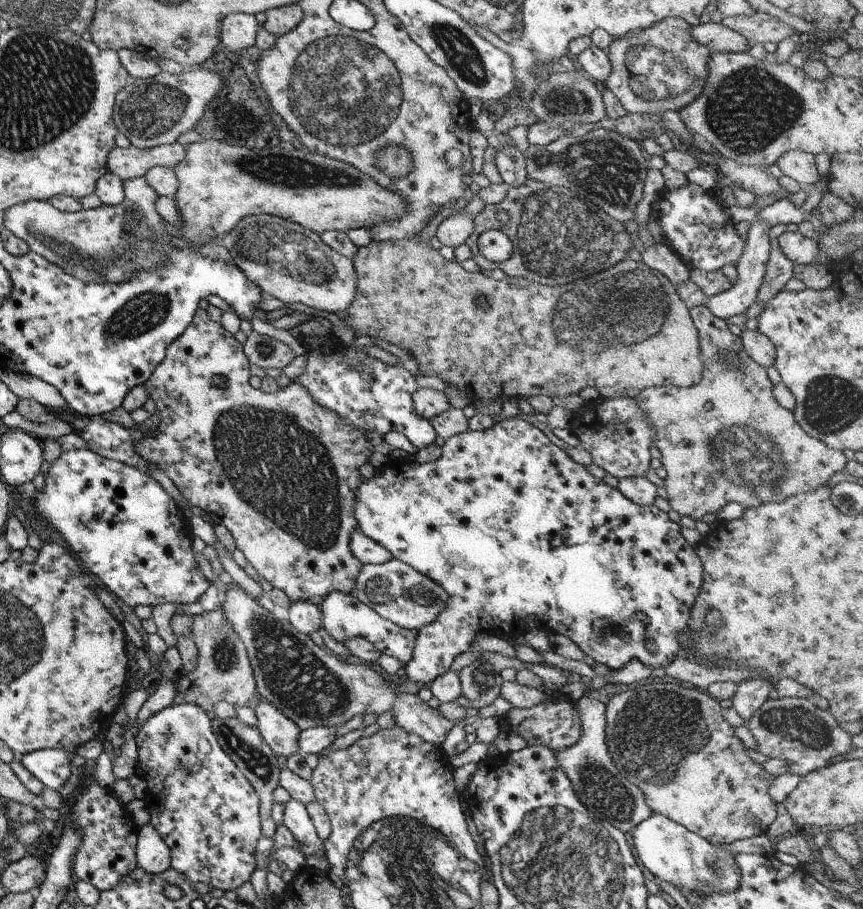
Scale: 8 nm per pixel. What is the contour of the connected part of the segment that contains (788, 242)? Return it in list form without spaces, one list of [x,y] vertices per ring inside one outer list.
[[[798,230],[782,232],[777,237],[781,252],[792,262],[800,265],[815,263],[819,256],[818,246],[814,238],[803,236]]]

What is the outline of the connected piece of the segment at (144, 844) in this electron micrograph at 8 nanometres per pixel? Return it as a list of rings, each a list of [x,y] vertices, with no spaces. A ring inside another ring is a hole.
[[[147,823],[136,836],[136,866],[150,875],[158,875],[170,868],[170,856],[163,839]]]

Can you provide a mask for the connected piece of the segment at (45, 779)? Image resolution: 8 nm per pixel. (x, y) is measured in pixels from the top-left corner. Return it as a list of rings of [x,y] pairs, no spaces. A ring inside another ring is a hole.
[[[37,749],[17,756],[21,766],[28,770],[45,788],[58,791],[72,774],[71,756],[75,752],[65,749]]]

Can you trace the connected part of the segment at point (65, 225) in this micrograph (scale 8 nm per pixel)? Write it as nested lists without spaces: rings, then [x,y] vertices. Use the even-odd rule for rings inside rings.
[[[135,177],[132,179],[125,179],[122,181],[123,200],[116,205],[100,205],[94,209],[81,209],[75,212],[61,212],[57,210],[51,203],[47,201],[25,201],[21,204],[13,205],[3,213],[2,224],[3,228],[11,231],[17,238],[26,242],[29,251],[33,251],[35,254],[42,256],[47,262],[53,263],[58,267],[61,267],[69,276],[76,278],[77,280],[88,281],[89,283],[121,283],[124,279],[127,279],[130,275],[137,275],[140,271],[149,271],[155,269],[166,256],[166,251],[173,251],[174,246],[171,243],[171,235],[165,230],[163,226],[163,219],[159,217],[159,214],[155,211],[155,200],[157,200],[158,194],[153,190],[152,186],[147,184],[147,181],[143,177]]]

